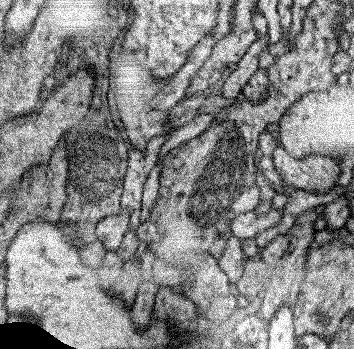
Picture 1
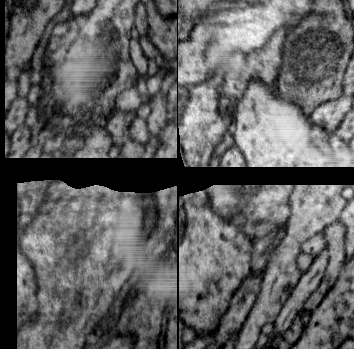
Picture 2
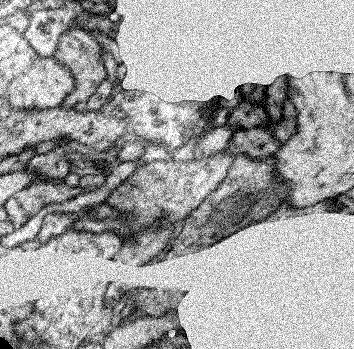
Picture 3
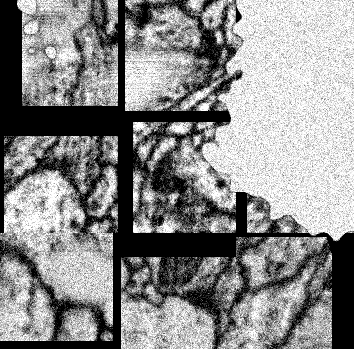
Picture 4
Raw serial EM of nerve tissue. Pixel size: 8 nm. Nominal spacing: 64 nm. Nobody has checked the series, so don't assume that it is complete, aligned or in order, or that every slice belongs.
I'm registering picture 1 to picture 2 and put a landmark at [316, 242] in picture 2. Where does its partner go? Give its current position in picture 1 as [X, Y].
[264, 0]

